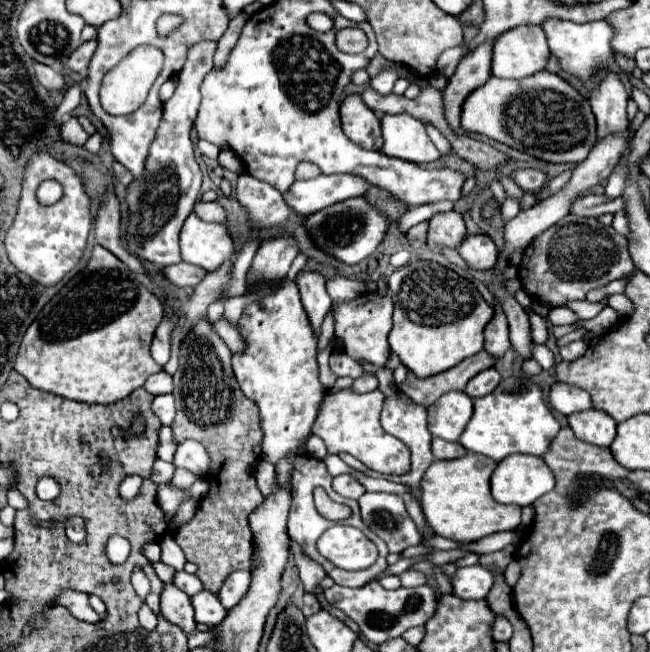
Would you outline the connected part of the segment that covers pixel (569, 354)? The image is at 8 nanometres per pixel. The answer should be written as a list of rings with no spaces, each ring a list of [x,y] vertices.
[[[577,340],[577,342],[571,342],[571,344],[559,348],[563,360],[577,360],[579,356],[585,354],[585,350],[587,350],[587,342],[585,340]]]

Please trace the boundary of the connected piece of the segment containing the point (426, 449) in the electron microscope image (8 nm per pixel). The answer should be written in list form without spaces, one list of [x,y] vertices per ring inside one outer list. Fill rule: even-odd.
[[[397,392],[397,394],[389,396],[389,398],[385,398],[383,410],[381,410],[381,420],[385,420],[385,422],[383,422],[383,428],[385,428],[389,434],[395,434],[395,438],[399,438],[401,442],[405,442],[407,448],[411,450],[411,470],[409,470],[407,474],[397,476],[397,474],[373,472],[373,470],[365,468],[363,462],[359,462],[357,458],[353,458],[353,456],[349,456],[349,454],[339,454],[339,458],[341,458],[343,462],[347,462],[349,466],[353,466],[353,468],[357,468],[357,470],[361,470],[361,472],[365,472],[365,474],[369,474],[369,476],[373,476],[373,478],[385,478],[385,480],[391,480],[391,482],[399,482],[399,484],[407,484],[407,486],[415,486],[415,488],[417,488],[421,476],[425,474],[425,470],[427,470],[429,464],[433,462],[433,454],[431,454],[431,434],[429,434],[429,430],[427,430],[427,410],[425,410],[423,406],[415,404],[415,402],[413,402],[411,398],[407,398],[403,392]]]

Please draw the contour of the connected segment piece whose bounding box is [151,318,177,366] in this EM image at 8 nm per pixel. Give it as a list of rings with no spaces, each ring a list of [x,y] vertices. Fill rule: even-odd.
[[[177,318],[163,320],[155,332],[155,338],[151,344],[151,356],[159,366],[165,366],[169,360],[169,350],[171,350],[169,338],[171,338],[171,330],[175,328],[175,324],[177,324]]]

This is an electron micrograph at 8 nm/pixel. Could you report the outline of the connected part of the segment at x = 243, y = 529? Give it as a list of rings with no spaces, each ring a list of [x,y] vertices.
[[[201,318],[191,334],[185,334],[173,384],[177,418],[171,430],[175,440],[199,440],[211,456],[211,472],[207,476],[209,492],[201,500],[195,518],[175,532],[175,542],[185,552],[185,558],[199,566],[197,576],[203,586],[217,594],[231,572],[249,568],[249,556],[253,554],[247,516],[263,502],[263,494],[255,478],[247,474],[247,468],[261,456],[263,432],[259,428],[259,408],[239,390],[231,370],[231,350],[207,318]]]

